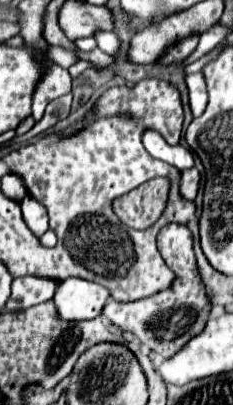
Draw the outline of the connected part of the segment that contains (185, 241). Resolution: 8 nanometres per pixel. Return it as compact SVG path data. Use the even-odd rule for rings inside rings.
M171 223L161 229L157 237L157 247L161 255L165 257L165 263L175 271L175 283L171 289L165 289L153 297L133 301L133 303L119 303L109 299L103 307L103 315L123 331L131 331L139 337L143 345L149 345L151 351L159 353L163 359L175 355L189 339L193 339L207 321L209 315L209 301L205 295L205 285L199 279L197 267L195 267L195 255L193 255L193 237L187 227Z

